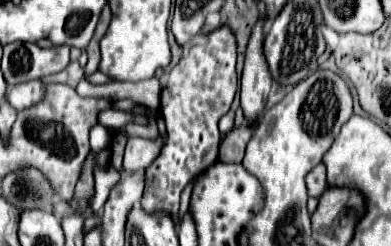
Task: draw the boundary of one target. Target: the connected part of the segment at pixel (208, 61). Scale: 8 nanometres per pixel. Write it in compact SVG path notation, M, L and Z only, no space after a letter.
M221 24L219 28L211 30L207 34L207 42L205 44L197 44L191 46L179 60L179 64L169 72L167 84L161 90L161 112L167 124L167 144L161 150L161 154L157 156L157 160L153 160L153 164L145 170L145 192L141 198L141 206L147 212L169 212L173 216L173 220L177 222L177 212L179 212L179 196L183 192L183 188L191 182L191 178L195 178L195 174L201 174L205 168L209 168L215 160L217 160L217 150L219 150L219 128L217 122L223 114L229 112L229 106L235 98L237 86L239 86L239 78L235 72L235 58L237 58L237 40L235 34L229 30L227 24Z

